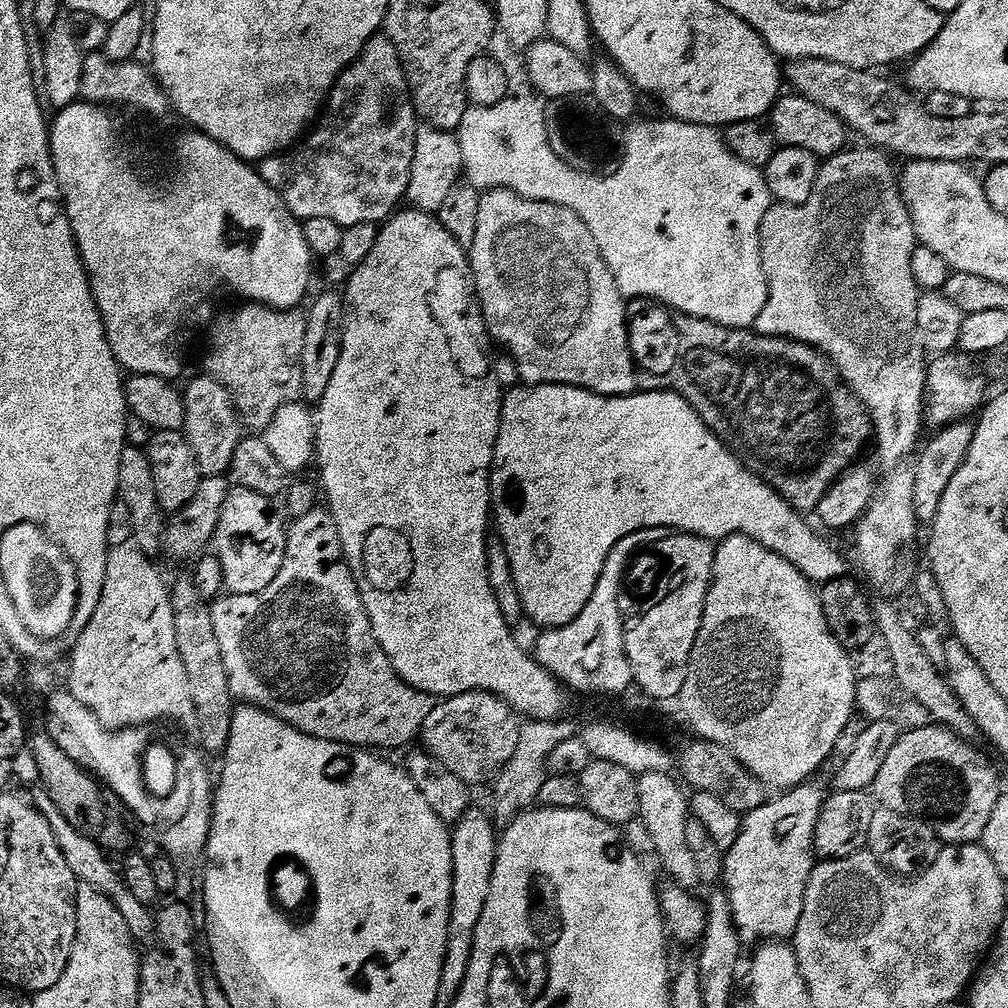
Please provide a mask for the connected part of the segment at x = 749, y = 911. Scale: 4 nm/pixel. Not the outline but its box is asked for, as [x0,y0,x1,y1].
[723,782,826,942]

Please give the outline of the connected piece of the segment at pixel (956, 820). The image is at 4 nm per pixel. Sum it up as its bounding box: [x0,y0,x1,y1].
[871,727,1002,845]

